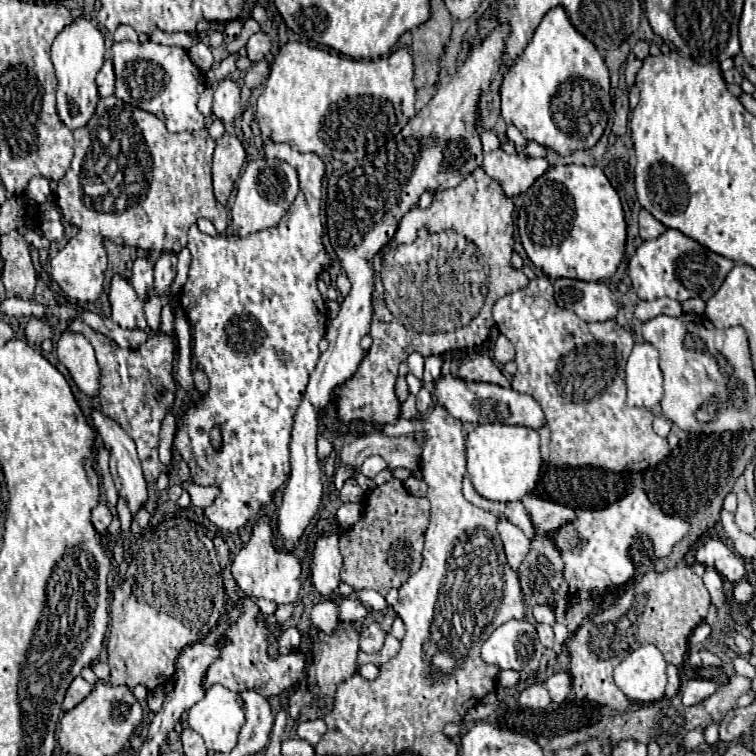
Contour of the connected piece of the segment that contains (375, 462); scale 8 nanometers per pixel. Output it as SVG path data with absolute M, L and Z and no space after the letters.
M369 456L369 458L365 458L363 464L359 466L359 472L361 472L363 476L367 476L367 478L373 478L377 472L381 472L381 470L385 470L385 468L387 468L387 464L385 464L385 460L383 460L381 456Z

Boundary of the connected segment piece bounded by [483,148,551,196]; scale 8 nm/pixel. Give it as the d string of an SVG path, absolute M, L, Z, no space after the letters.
M493 150L485 154L483 170L501 182L503 192L507 196L515 196L525 192L539 176L543 176L549 170L547 158L529 158L521 160L519 156L511 156L505 150Z

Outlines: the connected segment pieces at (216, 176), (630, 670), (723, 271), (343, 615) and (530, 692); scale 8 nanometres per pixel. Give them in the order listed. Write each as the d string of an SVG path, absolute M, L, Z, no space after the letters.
M223 134L217 140L213 154L213 190L217 202L221 202L223 206L227 206L227 200L233 192L235 180L239 178L243 162L245 162L243 144L235 136Z
M641 646L615 668L615 684L631 700L661 700L667 684L665 666L663 654L655 646Z
M667 228L661 236L641 242L635 256L629 260L627 272L633 282L633 290L641 300L667 296L677 302L685 302L689 298L709 300L719 290L733 266L733 260L711 252L709 248L681 234L679 230Z
M351 600L351 602L339 602L339 620L341 622L363 622L367 618L369 610L359 602L359 600Z
M533 684L519 694L519 704L521 706L549 706L551 698L549 698L549 692L541 684Z

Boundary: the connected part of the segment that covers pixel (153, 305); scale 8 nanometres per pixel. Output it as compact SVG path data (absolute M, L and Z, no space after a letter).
M151 298L145 302L145 316L147 316L147 322L149 322L149 328L151 330L159 330L159 314L161 314L161 308L169 302L169 298Z

